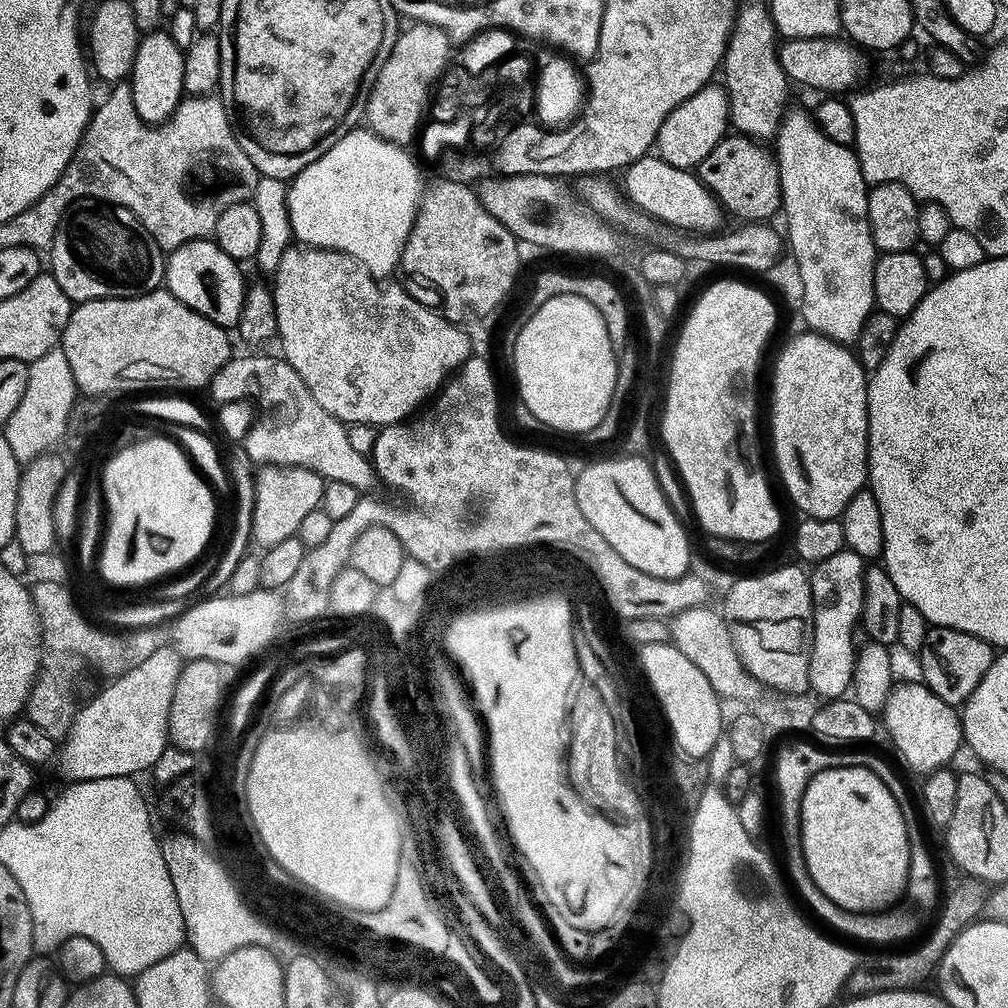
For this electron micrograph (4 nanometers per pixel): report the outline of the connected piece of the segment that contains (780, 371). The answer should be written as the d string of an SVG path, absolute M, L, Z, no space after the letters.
M804 330L801 336L794 337L781 350L780 357L776 360L776 369L772 372L772 448L776 451L776 468L780 471L780 480L784 483L789 498L801 508L804 516L837 519L850 498L854 498L854 494L865 487L868 479L868 381L865 368L851 347L811 330Z

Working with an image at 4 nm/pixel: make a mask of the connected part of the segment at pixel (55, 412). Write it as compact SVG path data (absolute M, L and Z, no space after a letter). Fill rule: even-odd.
M63 347L51 348L42 358L31 361L28 366L30 382L26 382L26 394L18 402L18 410L2 426L2 435L10 442L14 458L27 462L45 455L69 431L68 419L72 408L78 403L78 389L74 374L70 374L70 362L66 362Z

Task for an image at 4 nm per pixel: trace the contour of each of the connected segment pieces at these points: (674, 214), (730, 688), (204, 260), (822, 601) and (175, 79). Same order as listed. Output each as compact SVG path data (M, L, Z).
M647 154L623 169L622 191L641 212L681 229L689 234L712 234L726 213L716 201L715 194L700 180L695 171L684 171L668 165L659 155Z
M700 605L674 616L669 625L672 634L671 643L676 645L677 650L686 655L702 674L705 674L707 681L720 698L736 698L747 704L755 703L761 699L760 692L763 693L763 685L748 673L738 656L724 614L711 608L709 605Z
M205 238L203 240L191 240L182 246L171 249L167 253L166 263L164 265L164 284L167 291L174 294L190 310L210 318L213 322L220 325L225 330L232 330L237 327L239 315L242 314L243 298L246 289L246 281L240 273L241 265L230 254L226 254L216 245L215 239Z
M847 550L834 554L834 558L826 558L826 562L815 565L811 569L810 579L812 582L812 605L814 605L814 638L812 639L812 657L810 658L810 682L809 689L822 697L825 701L833 701L839 697L843 697L845 693L851 689L852 675L854 674L854 666L856 665L856 654L858 651L858 643L856 644L856 628L858 632L858 625L862 620L862 613L864 611L864 570L866 561L863 556L859 556L857 552L849 552Z
M141 35L130 77L134 110L138 118L142 118L145 124L151 125L169 120L172 117L172 111L186 96L184 90L185 49L179 48L172 36L158 35Z

